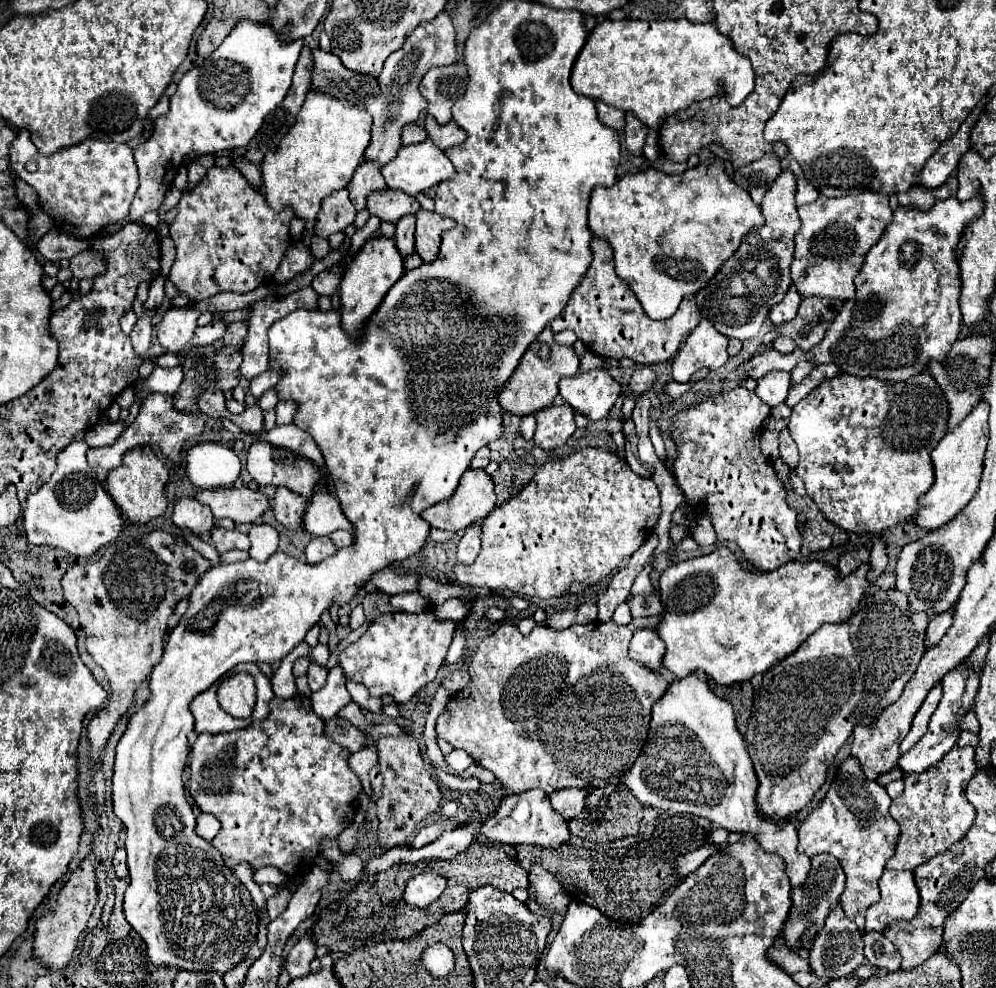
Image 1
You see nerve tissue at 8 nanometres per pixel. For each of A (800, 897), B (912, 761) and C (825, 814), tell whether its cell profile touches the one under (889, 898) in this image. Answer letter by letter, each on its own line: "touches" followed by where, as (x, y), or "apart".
A: apart
B: apart
C: touches (874, 902)

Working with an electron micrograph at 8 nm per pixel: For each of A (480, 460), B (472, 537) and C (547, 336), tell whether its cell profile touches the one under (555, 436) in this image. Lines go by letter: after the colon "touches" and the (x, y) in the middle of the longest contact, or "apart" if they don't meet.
A: apart
B: apart
C: touches (545, 407)

